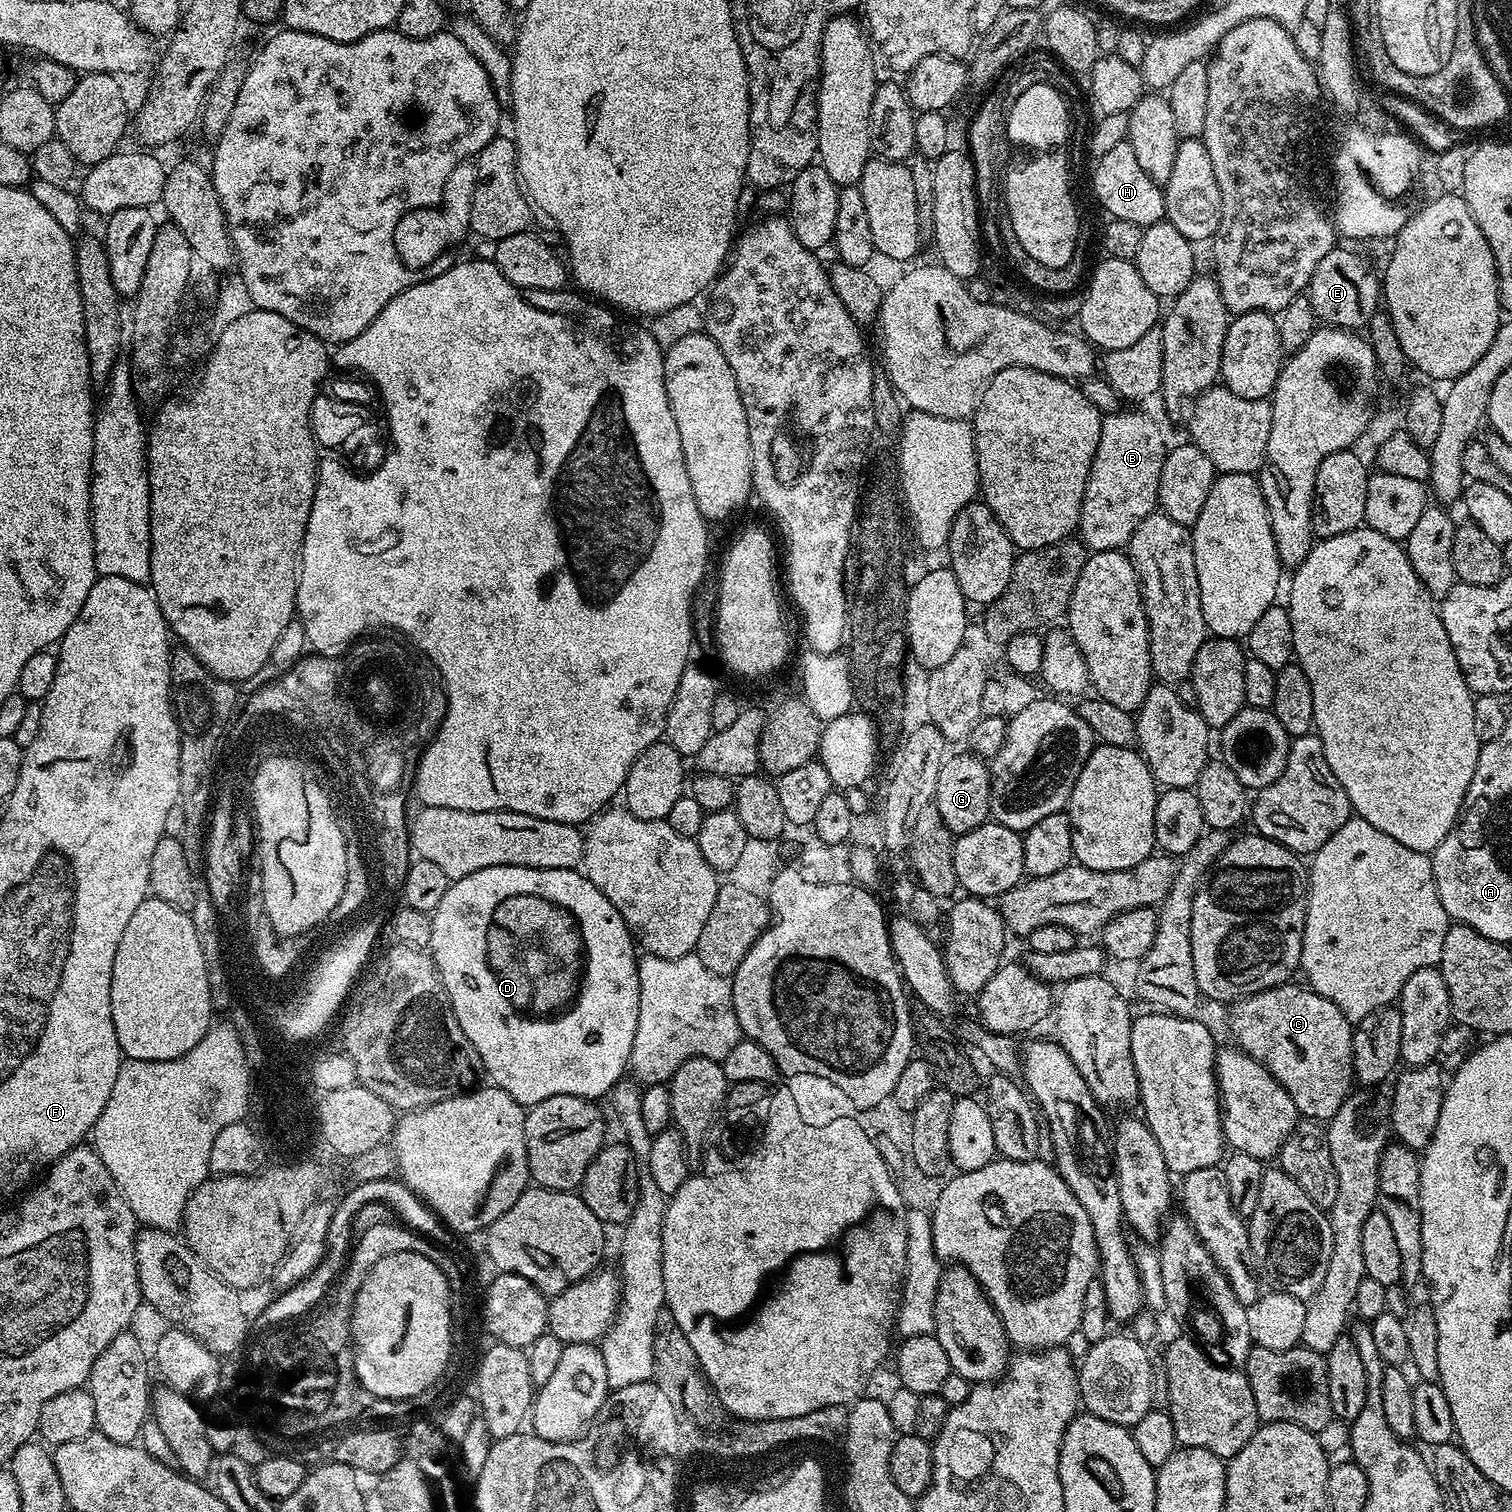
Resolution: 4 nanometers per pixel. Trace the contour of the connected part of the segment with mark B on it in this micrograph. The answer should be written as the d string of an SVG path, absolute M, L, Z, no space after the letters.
M1119 410L1105 415L1100 421L1098 450L1090 466L1086 490L1080 507L1078 536L1089 553L1115 552L1123 549L1138 530L1138 526L1150 513L1157 511L1158 478L1162 474L1162 462L1166 455L1166 443L1160 428L1144 412Z

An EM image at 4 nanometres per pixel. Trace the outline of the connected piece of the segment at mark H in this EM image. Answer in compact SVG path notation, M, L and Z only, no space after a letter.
M1127 139L1118 143L1118 146L1111 147L1094 165L1096 169L1092 172L1092 192L1096 195L1097 202L1109 212L1107 215L1111 219L1134 222L1143 229L1165 219L1164 189L1152 181L1146 170L1142 170Z

